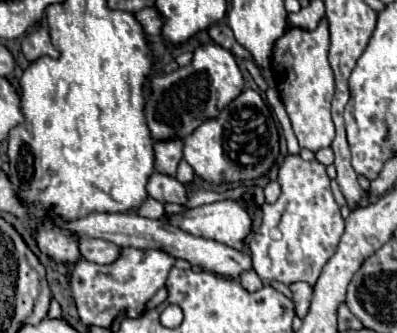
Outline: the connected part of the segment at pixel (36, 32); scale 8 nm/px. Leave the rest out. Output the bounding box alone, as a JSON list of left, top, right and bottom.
[22,24,60,62]

